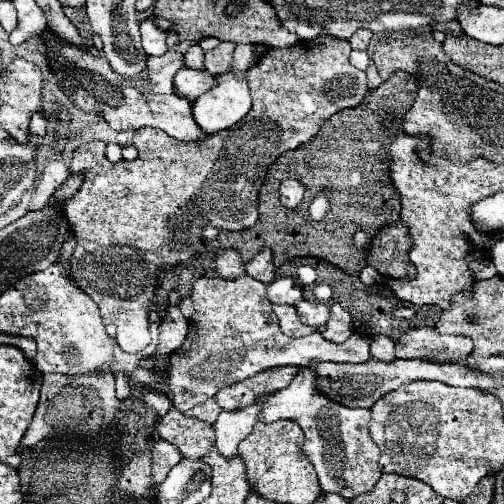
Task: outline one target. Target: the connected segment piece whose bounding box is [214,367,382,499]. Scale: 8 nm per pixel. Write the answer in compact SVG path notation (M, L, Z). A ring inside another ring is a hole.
M302 367L302 371L292 379L292 383L278 393L272 393L262 403L254 403L236 411L222 411L214 423L216 431L216 447L222 455L232 457L238 453L238 443L250 435L252 427L258 421L272 423L276 419L292 419L296 421L304 435L304 455L310 459L318 473L318 481L324 493L338 493L344 499L352 499L356 495L368 493L380 479L378 457L380 451L376 443L370 439L370 409L350 409L340 403L330 401L314 389L314 371L310 367Z

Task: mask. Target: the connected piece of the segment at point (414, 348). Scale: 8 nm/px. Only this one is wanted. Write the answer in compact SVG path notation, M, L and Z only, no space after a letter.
M434 327L410 329L396 341L396 357L418 359L428 351L446 351L456 357L466 357L472 353L472 341L460 335L440 335Z

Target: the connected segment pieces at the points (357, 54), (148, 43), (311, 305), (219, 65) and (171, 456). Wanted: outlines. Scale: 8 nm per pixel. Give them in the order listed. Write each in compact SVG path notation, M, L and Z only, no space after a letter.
M352 51L352 53L350 53L350 63L352 63L354 67L366 71L366 67L368 67L368 63L370 63L368 53L366 53L366 51Z
M144 19L140 23L140 33L142 33L142 47L146 51L146 55L164 55L166 53L166 31L158 31L158 27L154 27L154 23L150 23L148 19Z
M298 301L296 305L296 311L298 311L298 317L302 323L306 325L312 325L312 327L320 327L328 321L328 315L330 315L330 309L324 305L324 303L318 303L318 301Z
M220 43L216 49L204 53L204 67L212 75L228 73L232 69L232 55L234 53L234 43Z
M154 439L152 441L152 481L160 483L180 459L182 455L176 451L174 445L166 443L164 439Z

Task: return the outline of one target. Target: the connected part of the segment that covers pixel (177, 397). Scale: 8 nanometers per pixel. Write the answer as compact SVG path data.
M240 275L234 281L218 279L218 277L202 277L192 285L190 299L194 303L194 315L190 319L190 331L180 349L176 349L170 355L170 369L164 375L166 391L174 397L174 407L180 411L188 411L208 397L214 397L220 389L230 387L238 381L244 381L264 369L282 367L282 365L310 365L310 363L322 363L322 361L336 361L336 363L366 363L370 361L368 343L370 339L366 335L354 333L346 343L334 345L332 341L326 341L320 333L312 333L308 337L292 339L286 337L280 331L278 319L272 311L272 303L266 299L266 285L250 275Z

